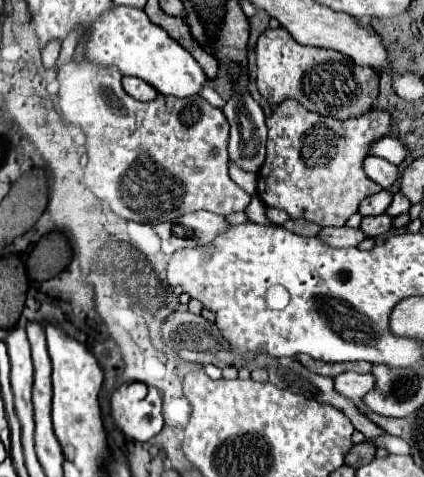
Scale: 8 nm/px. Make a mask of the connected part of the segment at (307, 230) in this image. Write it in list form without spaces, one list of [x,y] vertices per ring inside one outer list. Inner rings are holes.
[[[288,220],[284,224],[284,228],[292,230],[294,234],[302,234],[302,236],[316,236],[322,230],[320,224],[314,224],[314,222],[308,222],[308,220]]]

